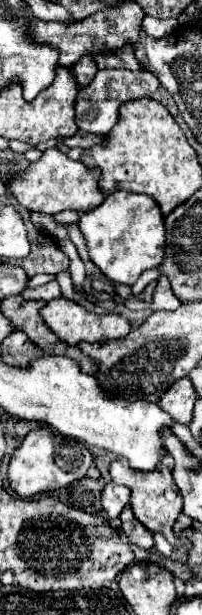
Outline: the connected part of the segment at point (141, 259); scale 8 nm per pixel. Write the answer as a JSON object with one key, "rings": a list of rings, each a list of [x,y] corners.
{"rings":[[[126,190],[112,192],[98,210],[82,214],[78,226],[88,244],[90,260],[114,282],[132,286],[144,270],[156,268],[164,258],[164,218],[158,204],[146,194],[130,194]]]}

